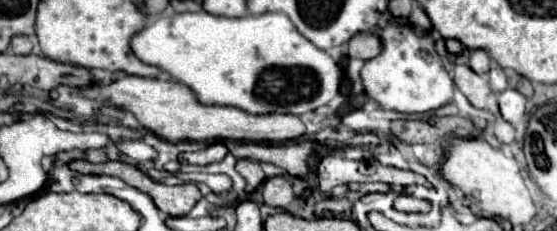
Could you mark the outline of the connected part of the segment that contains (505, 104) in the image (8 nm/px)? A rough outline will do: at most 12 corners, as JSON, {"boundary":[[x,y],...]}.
{"boundary":[[515,89],[499,93],[501,115],[511,125],[525,117],[527,99]]}

